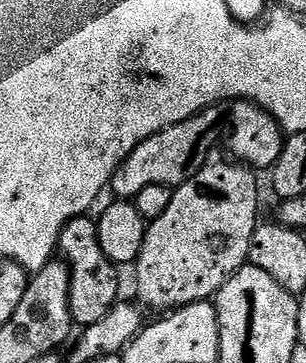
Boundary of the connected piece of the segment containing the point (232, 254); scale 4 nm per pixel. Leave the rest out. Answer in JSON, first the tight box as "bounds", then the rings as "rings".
{"bounds":[133,160,261,312],"rings":[[[235,160],[226,161],[211,163],[208,161],[206,164],[200,165],[199,169],[186,182],[182,182],[180,186],[174,187],[171,199],[169,200],[169,208],[165,208],[165,212],[161,212],[161,216],[150,219],[147,227],[147,235],[145,236],[145,244],[141,248],[138,260],[133,263],[133,271],[135,270],[135,290],[139,293],[140,298],[138,298],[138,301],[148,311],[163,310],[159,312],[170,312],[172,310],[178,310],[181,306],[193,304],[194,302],[205,302],[214,299],[215,295],[219,293],[219,289],[240,268],[248,265],[249,244],[253,240],[253,232],[261,224],[261,217],[259,218],[259,178],[255,175],[258,173],[246,164],[240,164]]]}

